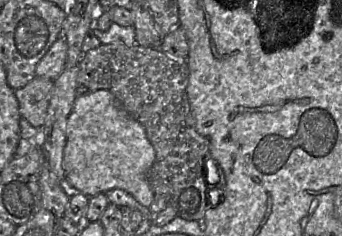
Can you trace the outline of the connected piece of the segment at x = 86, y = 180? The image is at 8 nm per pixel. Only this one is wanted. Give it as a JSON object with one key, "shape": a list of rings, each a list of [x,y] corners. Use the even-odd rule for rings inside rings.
{"shape":[[[97,90],[76,97],[67,119],[63,154],[64,191],[69,198],[80,193],[93,197],[112,189],[122,189],[149,208],[154,200],[154,192],[148,181],[148,173],[154,161],[155,150],[147,138],[145,128],[121,106],[109,90]]]}

